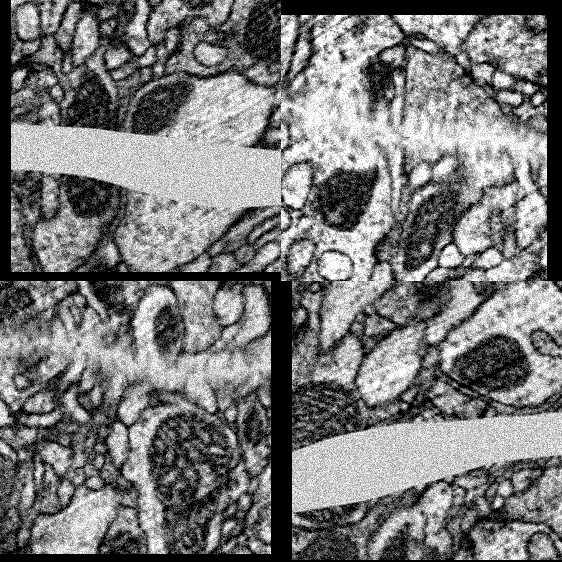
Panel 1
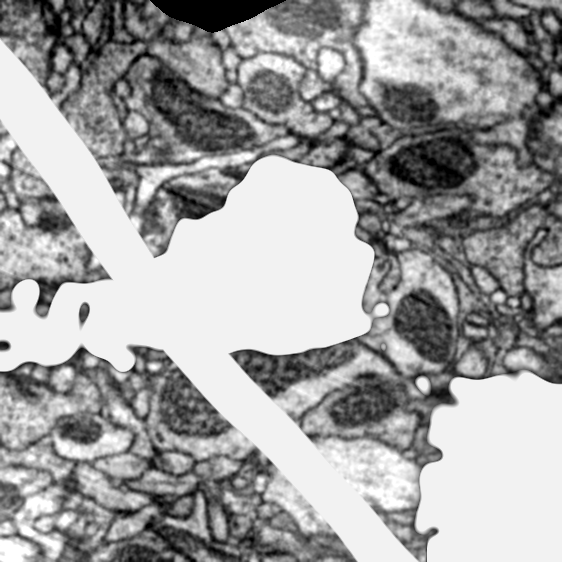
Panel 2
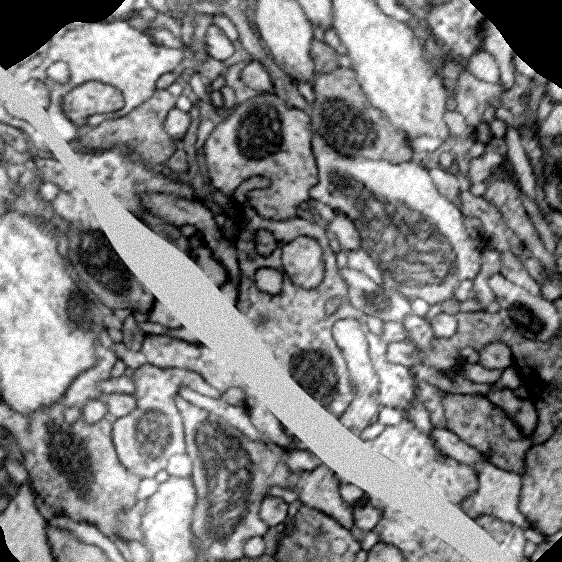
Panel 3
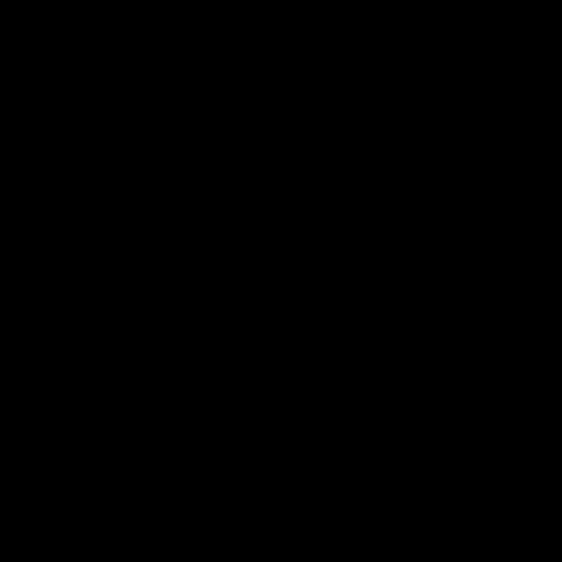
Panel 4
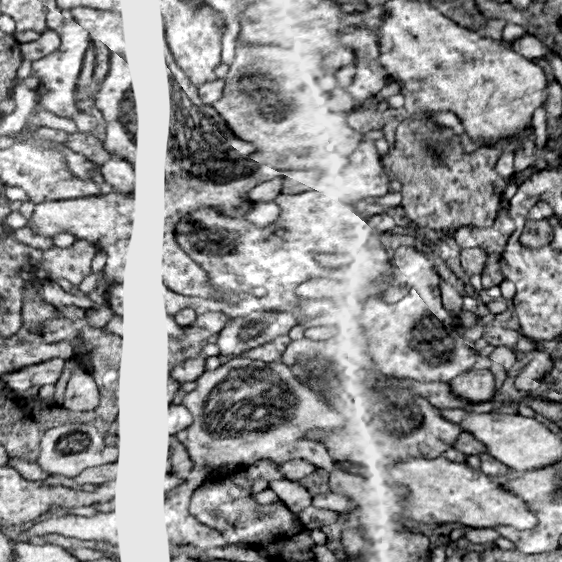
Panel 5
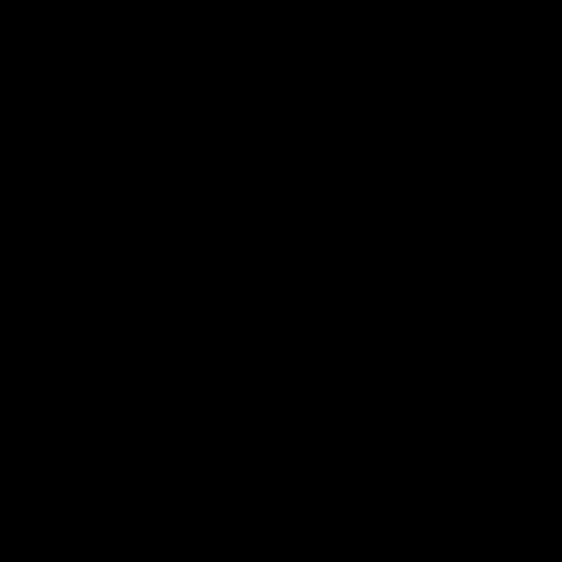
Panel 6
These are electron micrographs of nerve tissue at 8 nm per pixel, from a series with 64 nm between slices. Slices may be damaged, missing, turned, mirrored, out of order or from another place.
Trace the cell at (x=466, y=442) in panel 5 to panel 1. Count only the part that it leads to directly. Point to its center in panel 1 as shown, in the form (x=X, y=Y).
(x=373, y=326)

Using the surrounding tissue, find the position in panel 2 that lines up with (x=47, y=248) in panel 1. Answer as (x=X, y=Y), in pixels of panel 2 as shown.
(x=513, y=192)

